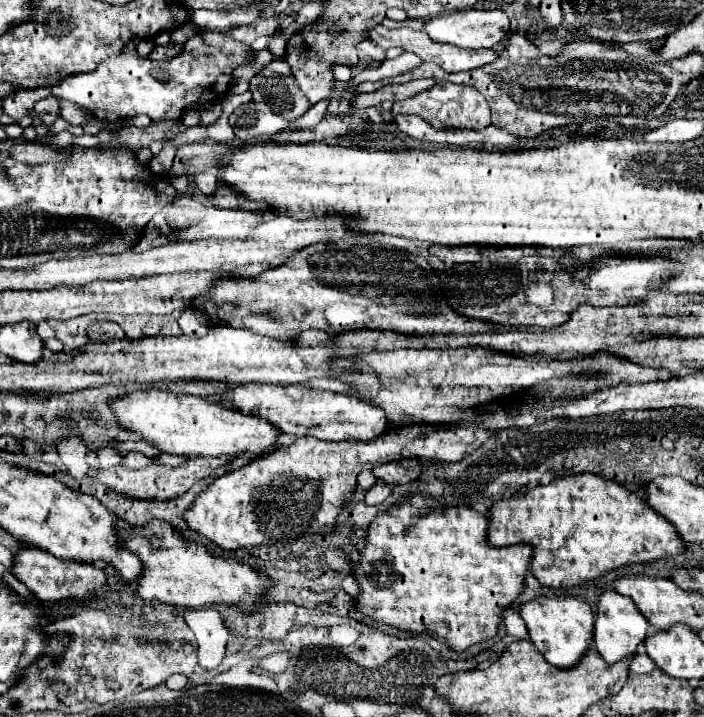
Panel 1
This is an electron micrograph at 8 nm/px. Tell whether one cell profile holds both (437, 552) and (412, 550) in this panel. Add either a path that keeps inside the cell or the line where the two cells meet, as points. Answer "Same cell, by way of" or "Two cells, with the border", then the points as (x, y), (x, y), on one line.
Same cell, by way of (424, 541)

